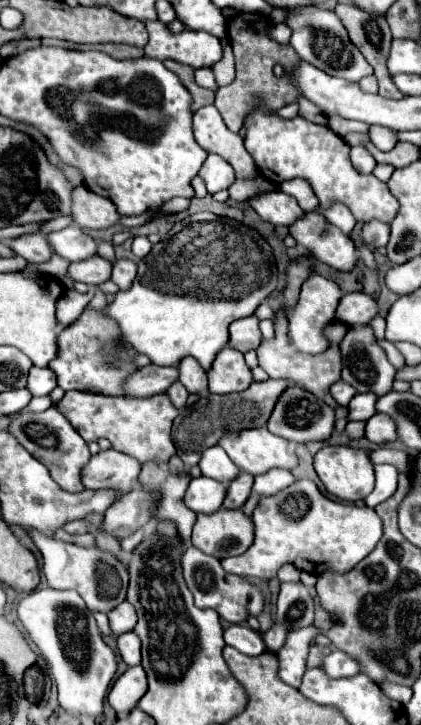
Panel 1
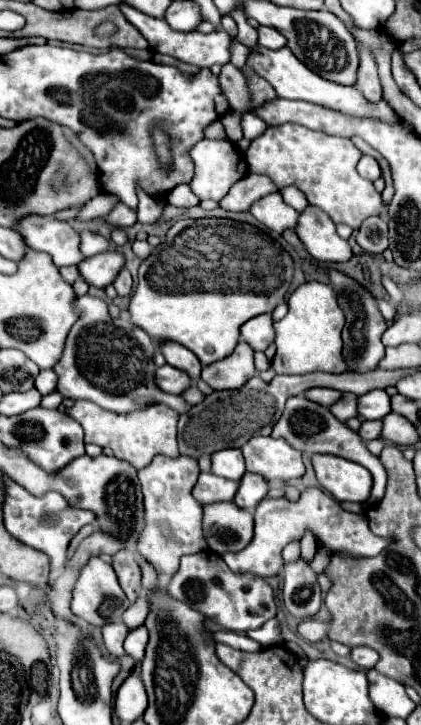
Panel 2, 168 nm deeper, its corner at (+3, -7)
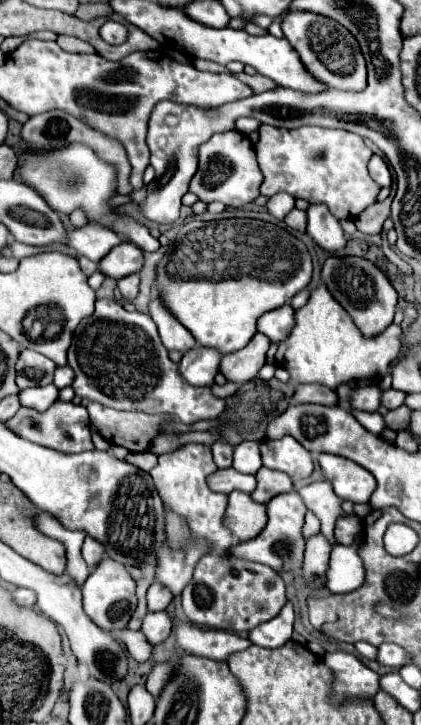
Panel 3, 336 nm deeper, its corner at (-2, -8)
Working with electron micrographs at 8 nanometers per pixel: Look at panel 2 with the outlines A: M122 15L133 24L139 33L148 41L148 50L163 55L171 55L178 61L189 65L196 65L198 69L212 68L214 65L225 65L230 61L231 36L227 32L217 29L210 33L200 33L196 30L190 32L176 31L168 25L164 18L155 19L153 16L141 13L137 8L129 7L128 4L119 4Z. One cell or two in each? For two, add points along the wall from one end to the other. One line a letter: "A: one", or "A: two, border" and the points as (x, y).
A: one

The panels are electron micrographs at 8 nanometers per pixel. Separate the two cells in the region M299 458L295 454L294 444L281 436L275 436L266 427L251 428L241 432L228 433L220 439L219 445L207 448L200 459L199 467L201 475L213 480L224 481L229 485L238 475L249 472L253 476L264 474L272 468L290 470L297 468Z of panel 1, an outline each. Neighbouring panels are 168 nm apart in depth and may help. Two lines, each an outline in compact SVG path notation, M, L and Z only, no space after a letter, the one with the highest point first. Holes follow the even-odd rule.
M266 427L228 433L219 445L241 471L255 477L272 468L292 471L299 464L294 444L275 436Z
M220 445L207 448L207 451L203 452L199 467L201 475L213 480L224 481L227 485L241 474L240 468L234 464L226 450Z

